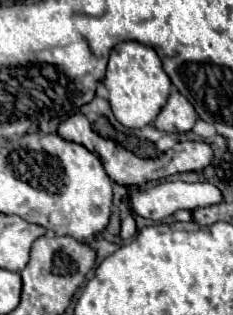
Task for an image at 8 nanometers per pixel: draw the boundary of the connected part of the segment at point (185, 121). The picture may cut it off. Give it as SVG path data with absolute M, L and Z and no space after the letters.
M172 91L168 97L168 103L156 117L154 125L156 129L166 133L188 133L194 127L194 121L196 121L194 107L188 103L184 95L180 95L178 91Z

